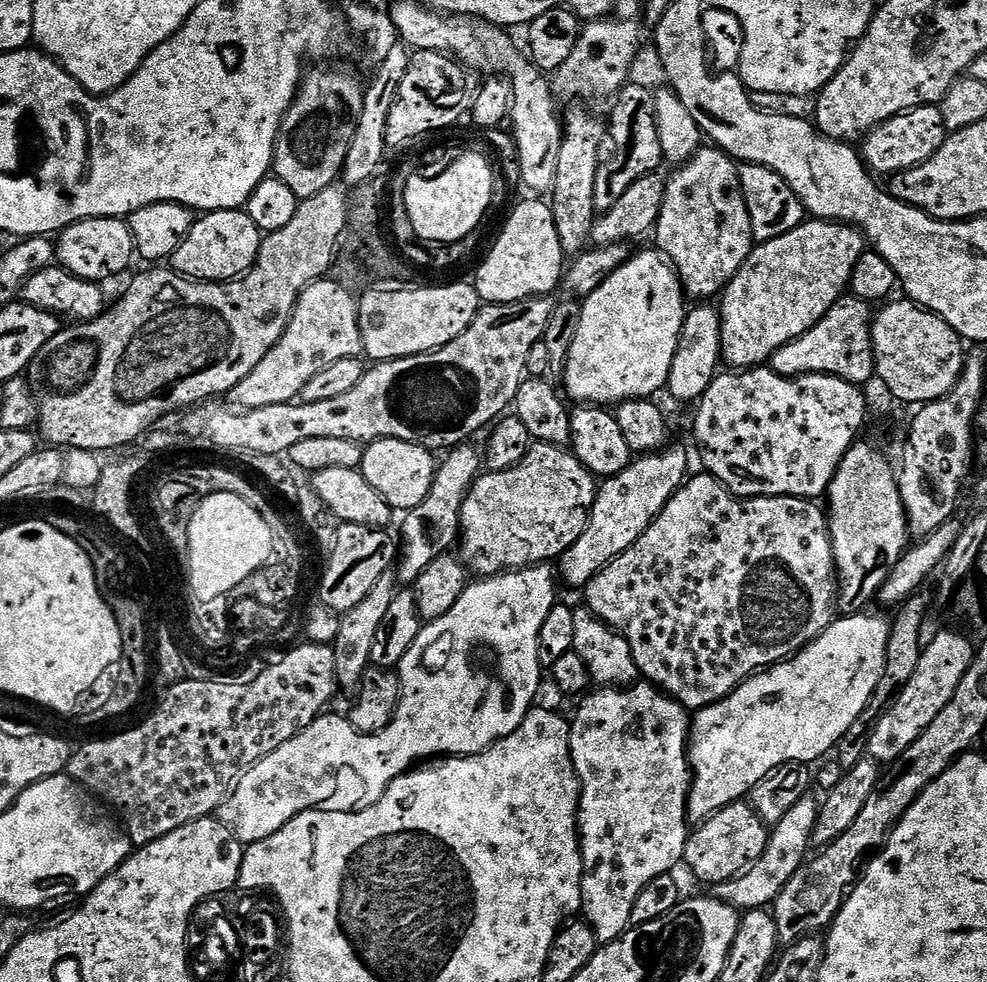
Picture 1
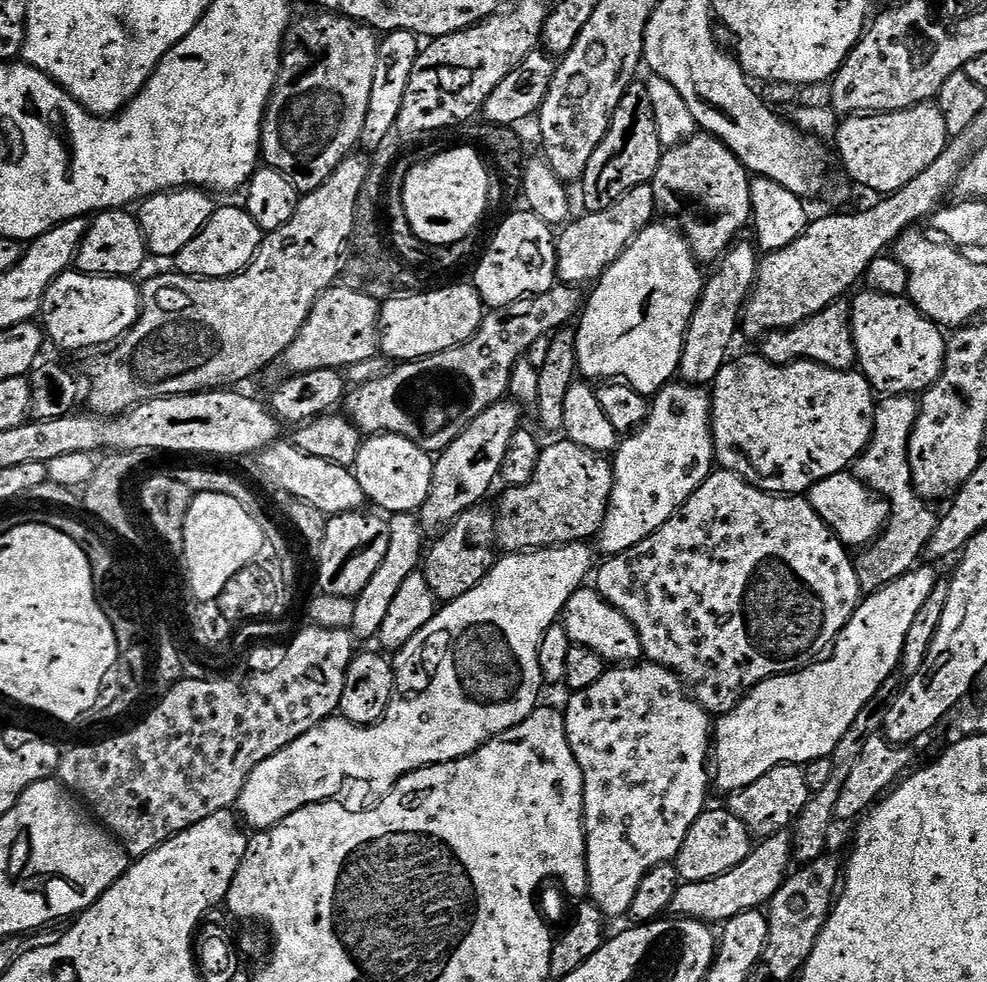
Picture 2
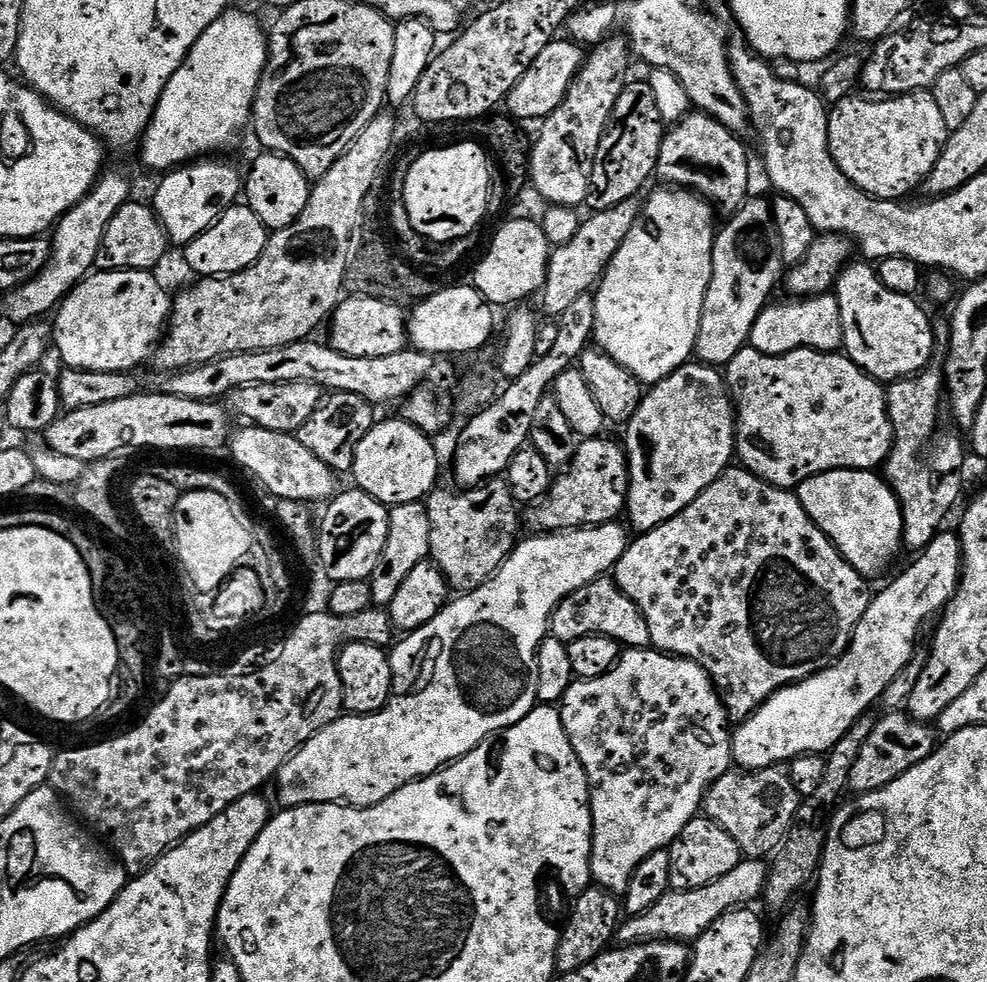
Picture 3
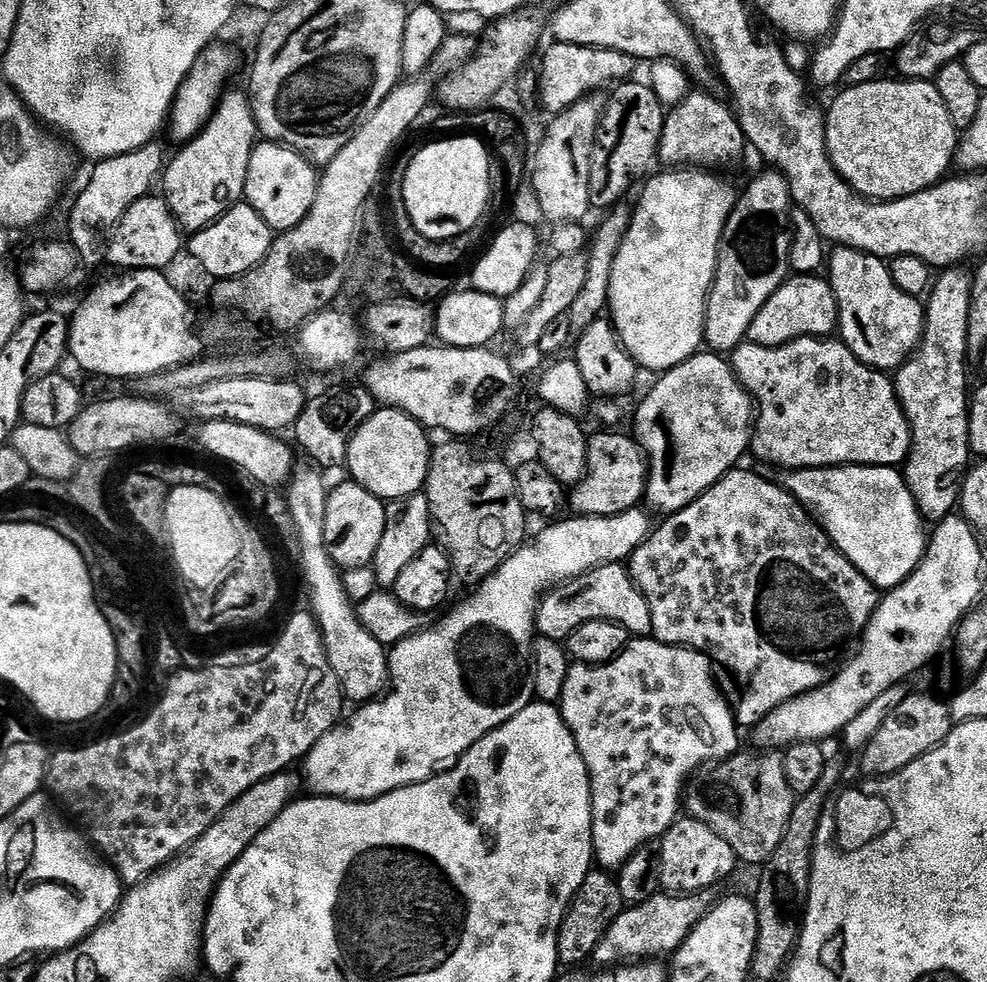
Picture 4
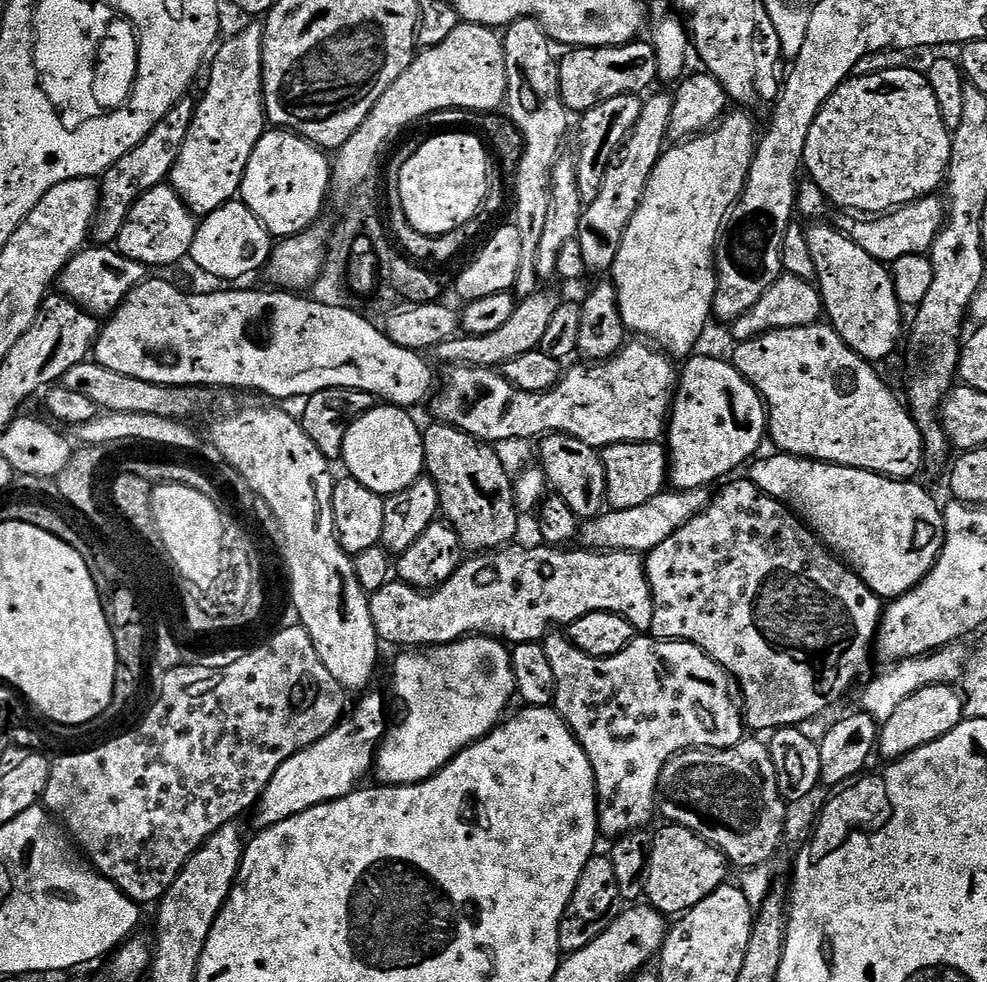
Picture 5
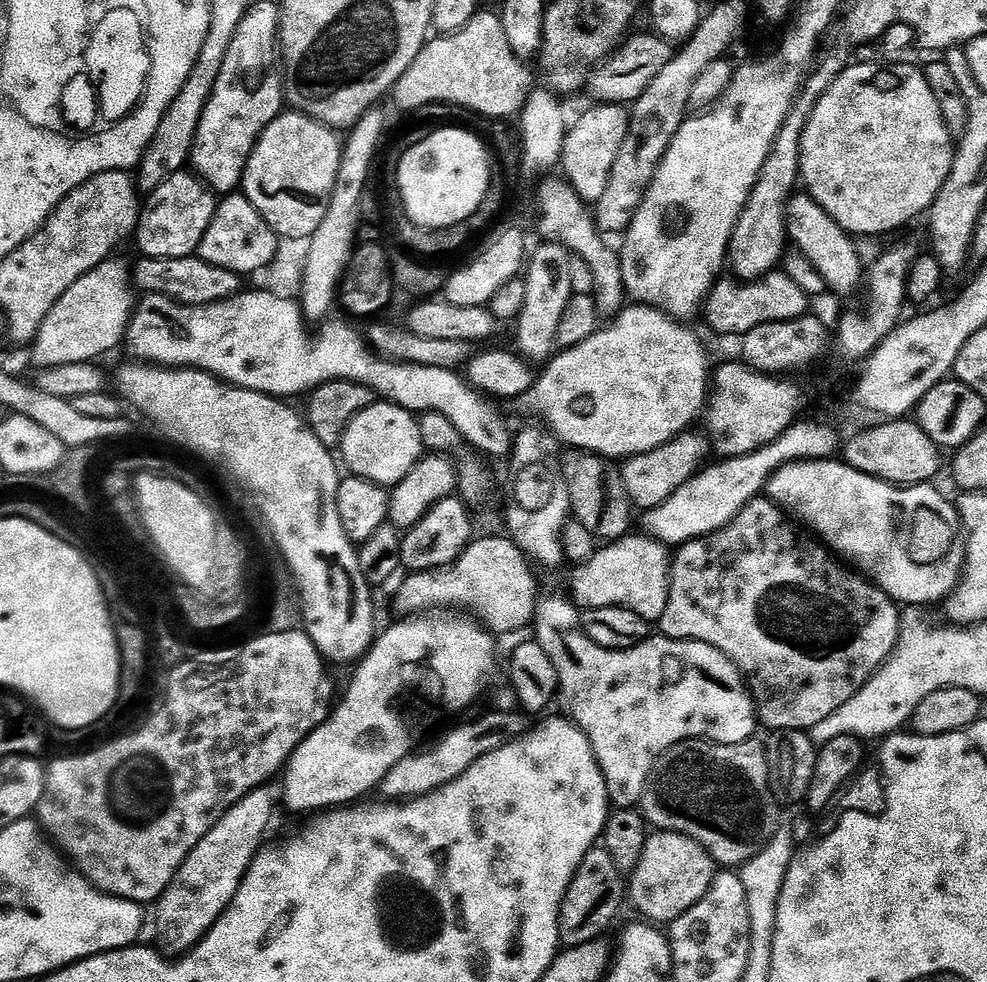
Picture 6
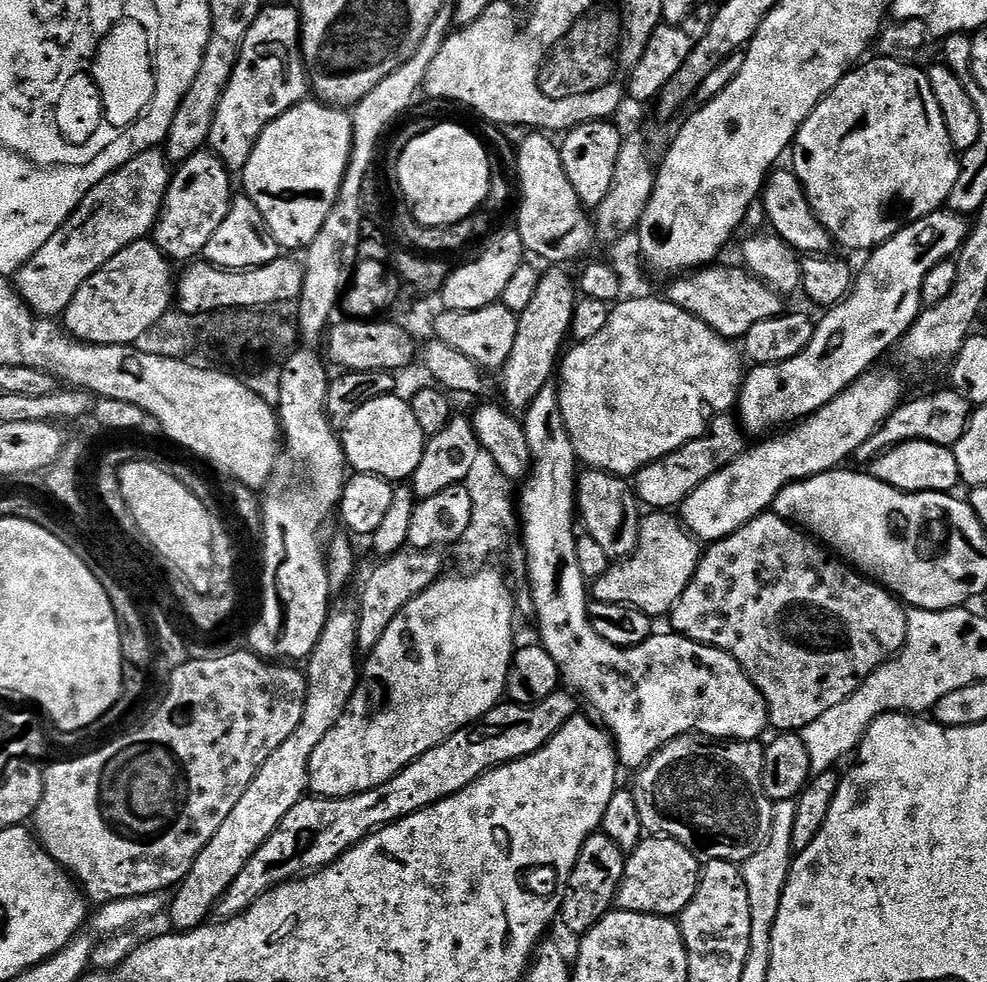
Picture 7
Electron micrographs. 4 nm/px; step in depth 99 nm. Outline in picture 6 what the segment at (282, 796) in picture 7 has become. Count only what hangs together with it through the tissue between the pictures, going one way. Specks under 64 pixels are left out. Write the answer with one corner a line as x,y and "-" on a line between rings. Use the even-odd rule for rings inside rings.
269,782
255,788
246,794
246,798
242,798
242,802
238,802
238,806
226,810
210,834
206,834
206,838
202,838
202,842
190,850
182,866
178,866
178,874
174,874
170,886
166,886
154,904
156,936
160,939
159,947
165,953
179,958
204,941
204,935
228,909
234,894
238,894
241,882
265,843
264,835
272,824
272,815
281,804
282,788
279,783

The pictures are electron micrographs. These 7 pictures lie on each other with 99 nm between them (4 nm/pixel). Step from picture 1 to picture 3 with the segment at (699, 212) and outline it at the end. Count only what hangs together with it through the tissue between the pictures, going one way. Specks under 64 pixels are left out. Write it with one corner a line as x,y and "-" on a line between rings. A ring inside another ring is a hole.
699,110
693,111
679,124
673,124
665,131
655,175
661,176
665,185
691,190
704,197
719,211
721,208
725,217
730,217
750,196
748,152
740,139
737,133
722,126
722,122
718,122
713,116
707,116

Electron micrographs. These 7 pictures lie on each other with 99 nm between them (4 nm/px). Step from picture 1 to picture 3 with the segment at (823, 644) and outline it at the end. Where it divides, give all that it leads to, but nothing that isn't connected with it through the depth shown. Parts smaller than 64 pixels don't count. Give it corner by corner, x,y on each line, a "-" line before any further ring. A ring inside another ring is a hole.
941,531
939,536
935,536
932,543
915,557
916,561
893,584
886,585
880,593
877,591
873,595
866,614
862,614
862,622
858,622
854,630
851,644
835,664
823,668
810,678
779,688
754,715
735,725
731,733
732,763
737,769
757,772
760,768
775,768
785,762
791,762
796,757
812,753
827,754
851,730
854,722
871,709
868,707
883,697
890,682
898,678
906,662
910,662
910,658
916,653
916,639
920,636
920,627
932,615
935,617
943,613
960,585
960,538
955,531
948,531

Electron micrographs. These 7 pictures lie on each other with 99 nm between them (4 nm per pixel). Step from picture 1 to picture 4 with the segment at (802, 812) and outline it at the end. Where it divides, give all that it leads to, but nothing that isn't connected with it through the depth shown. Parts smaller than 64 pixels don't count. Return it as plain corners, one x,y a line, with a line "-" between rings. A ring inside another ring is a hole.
657,894
646,902
625,907
610,926
610,930
606,930
602,942
598,942
591,963
600,964
596,966
628,966
633,962
656,962
661,959
659,956
671,957
682,946
682,942
686,942
690,930
694,930
694,926
698,926
698,922
704,917
704,898
700,894

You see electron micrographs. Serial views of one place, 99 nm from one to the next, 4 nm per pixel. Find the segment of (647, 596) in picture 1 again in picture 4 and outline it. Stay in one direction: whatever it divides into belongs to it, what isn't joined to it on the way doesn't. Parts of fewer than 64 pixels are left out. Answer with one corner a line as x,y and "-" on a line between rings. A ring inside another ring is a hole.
733,470
723,476
714,486
710,486
690,506
671,513
661,524
657,523
649,532
647,540
633,550
630,557
630,571
632,581
646,598
650,606
650,618
652,619
652,636
663,644
674,644
685,648
695,648
697,652
703,652
713,665
725,668
736,675
740,683
740,705
734,708
736,723
741,729
755,729
767,716
778,710
780,706
803,695
804,692
812,692
827,684
842,667
840,655
844,647
855,641
868,626
870,619
876,612
876,606
882,596
876,587
866,579
849,560
845,558
832,545
832,539
824,532
824,529
809,516
801,504
788,493
788,489
779,483
771,484
763,480
756,472
740,472

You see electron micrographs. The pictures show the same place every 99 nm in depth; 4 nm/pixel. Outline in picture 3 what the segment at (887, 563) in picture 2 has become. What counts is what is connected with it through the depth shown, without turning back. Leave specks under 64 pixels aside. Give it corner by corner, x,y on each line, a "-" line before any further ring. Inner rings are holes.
929,366
922,372
917,372
915,376
908,376
905,380
894,380
887,385
886,395
888,397
888,417
892,423
894,430
894,442
892,443
892,453
888,455
888,459
882,465
883,475
886,477
889,486
896,491
896,496
900,500
900,509
904,512
904,543
905,549
913,548
913,553
919,554
932,543
935,536
939,536
945,527
944,519
952,512
952,507
960,500
960,491
964,488
964,480
959,476
959,472
964,468
964,448
966,452
966,444
959,440
954,433
939,432
940,428
940,404
942,408
942,393
945,391
944,377
941,369
936,366

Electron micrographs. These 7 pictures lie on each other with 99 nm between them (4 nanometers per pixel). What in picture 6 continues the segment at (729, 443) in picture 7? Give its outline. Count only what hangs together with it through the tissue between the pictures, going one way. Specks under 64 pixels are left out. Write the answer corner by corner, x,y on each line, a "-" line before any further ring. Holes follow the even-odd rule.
689,430
675,440
658,446
658,450
627,457
619,471
631,503
637,509
640,507
640,510
662,506
662,502
666,502
666,498
670,498
678,486
682,486
709,463
708,452
710,453
709,437
704,434
699,436
696,430

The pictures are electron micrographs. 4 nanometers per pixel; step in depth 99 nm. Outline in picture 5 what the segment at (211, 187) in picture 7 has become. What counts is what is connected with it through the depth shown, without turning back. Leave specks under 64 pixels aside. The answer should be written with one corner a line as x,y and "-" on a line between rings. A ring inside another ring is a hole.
165,182
143,192
134,202
130,214
120,231
118,251
134,262
142,262
149,269
164,268
167,264
176,264
192,251
197,217
184,205
183,198

